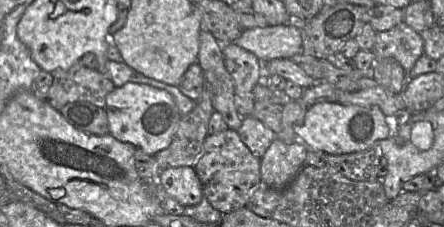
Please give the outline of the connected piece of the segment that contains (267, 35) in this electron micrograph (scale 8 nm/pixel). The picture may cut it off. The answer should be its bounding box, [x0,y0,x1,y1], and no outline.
[234,18,303,62]

